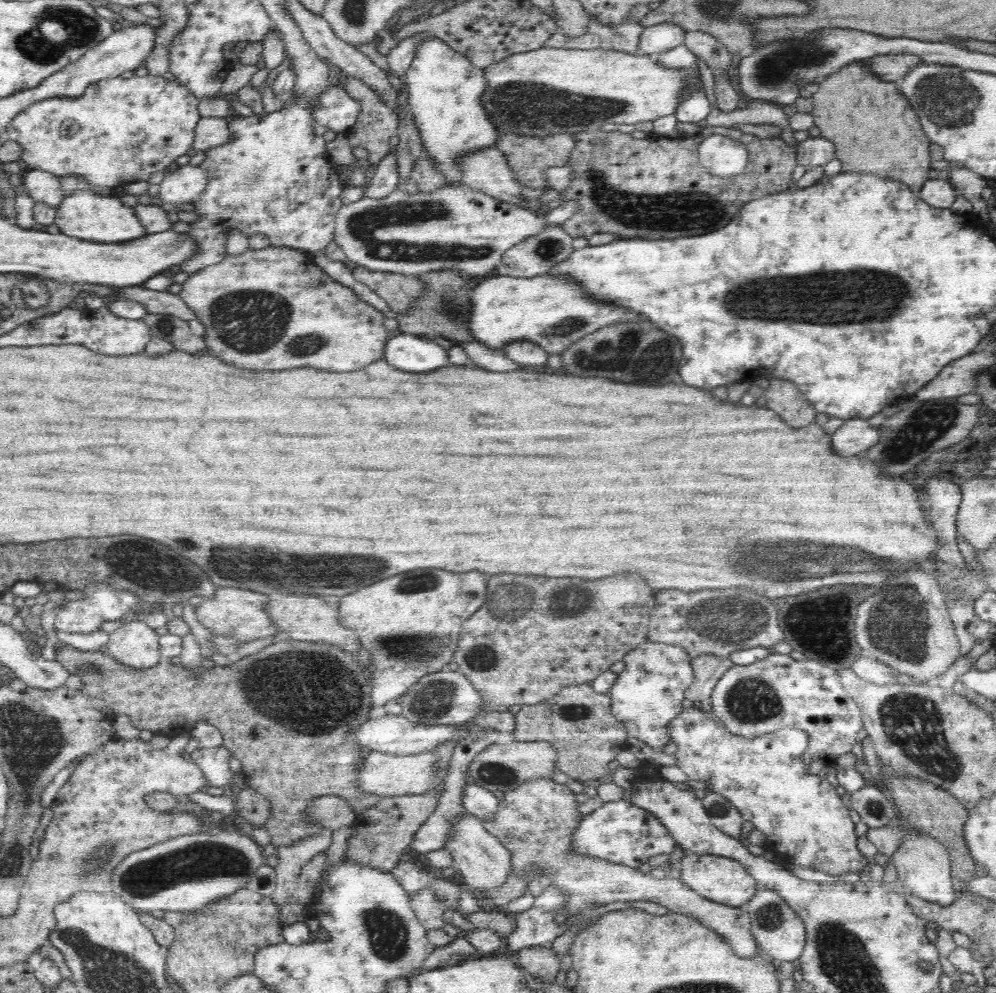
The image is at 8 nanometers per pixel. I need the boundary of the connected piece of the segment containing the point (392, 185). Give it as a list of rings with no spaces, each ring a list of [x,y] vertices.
[[[392,150],[377,166],[372,179],[368,180],[364,195],[368,198],[386,198],[397,190],[399,174],[396,151]]]

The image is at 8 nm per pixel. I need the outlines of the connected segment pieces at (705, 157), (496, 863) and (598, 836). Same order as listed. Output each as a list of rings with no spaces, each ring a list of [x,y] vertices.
[[[710,135],[698,145],[698,159],[714,176],[734,176],[744,173],[749,164],[749,152],[740,141]]]
[[[471,814],[458,815],[453,820],[449,837],[445,840],[444,848],[451,852],[454,868],[460,870],[465,878],[465,888],[493,889],[499,887],[511,872],[512,855],[510,851],[490,834],[483,822]]]
[[[626,799],[607,802],[583,816],[572,836],[572,849],[579,856],[610,860],[615,864],[638,869],[652,856],[670,855],[680,845],[658,817]]]

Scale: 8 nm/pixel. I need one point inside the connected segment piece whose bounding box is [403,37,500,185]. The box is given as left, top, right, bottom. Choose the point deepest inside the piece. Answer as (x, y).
(445, 90)

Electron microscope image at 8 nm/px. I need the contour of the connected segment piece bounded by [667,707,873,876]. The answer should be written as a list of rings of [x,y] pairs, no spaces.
[[[686,708],[684,712],[680,712],[676,719],[670,722],[668,726],[667,733],[669,734],[669,740],[676,743],[677,749],[675,752],[676,756],[676,766],[688,776],[690,780],[700,780],[700,782],[708,782],[709,789],[712,792],[717,792],[720,796],[727,798],[734,806],[742,813],[742,818],[752,822],[755,828],[761,830],[765,835],[765,847],[775,848],[776,854],[785,854],[792,860],[794,865],[809,867],[812,869],[820,870],[826,874],[832,876],[840,876],[841,874],[846,874],[849,872],[861,872],[862,868],[867,864],[872,864],[873,861],[863,856],[860,851],[858,851],[858,836],[854,831],[855,824],[850,819],[849,810],[842,803],[842,798],[836,792],[836,789],[828,783],[826,778],[821,778],[819,775],[808,773],[806,771],[806,766],[804,766],[804,761],[802,761],[802,756],[807,750],[809,739],[811,738],[809,734],[802,729],[796,728],[782,728],[775,730],[774,732],[755,736],[752,738],[746,738],[738,735],[734,735],[725,728],[725,725],[712,713],[703,712],[701,709],[696,708]]]

